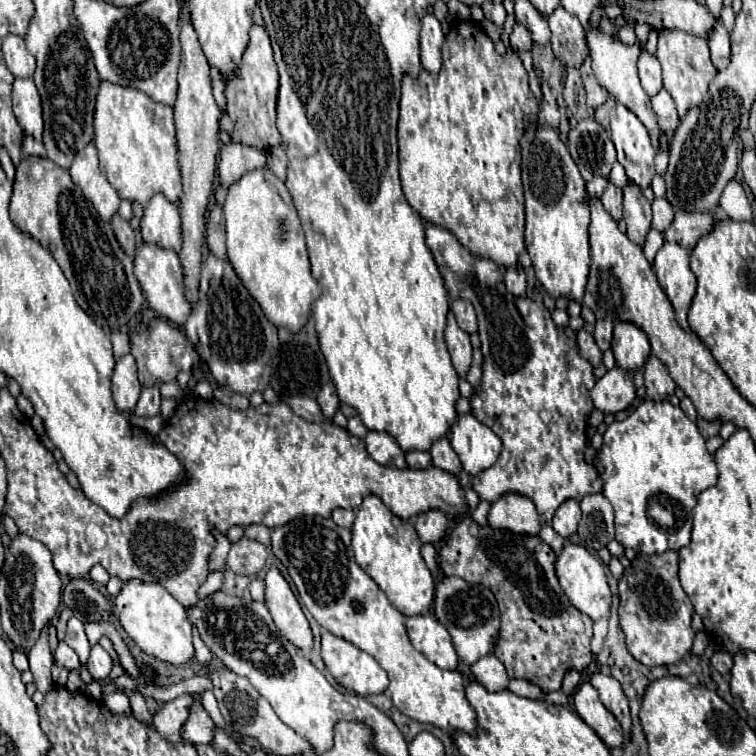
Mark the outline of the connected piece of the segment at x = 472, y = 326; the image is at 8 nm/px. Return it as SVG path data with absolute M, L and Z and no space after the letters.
M457 299L457 301L451 301L451 309L459 321L459 327L465 329L467 333L475 333L477 331L477 319L475 319L475 311L473 311L473 305L465 299Z

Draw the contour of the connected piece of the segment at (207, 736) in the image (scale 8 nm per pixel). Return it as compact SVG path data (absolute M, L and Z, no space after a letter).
M195 701L189 711L189 721L181 729L183 737L189 743L211 743L213 729L215 729L215 723L211 721L211 717L203 709L203 705L199 701Z

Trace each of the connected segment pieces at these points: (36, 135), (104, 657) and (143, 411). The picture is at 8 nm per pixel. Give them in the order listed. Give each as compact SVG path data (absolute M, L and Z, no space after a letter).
M15 79L13 83L13 111L27 135L35 141L43 139L43 111L41 97L33 79Z
M93 645L91 647L91 657L87 661L87 669L89 669L91 677L103 681L103 679L109 677L111 667L113 667L113 657L101 645Z
M145 387L141 391L141 397L137 401L135 407L135 415L137 417L153 417L159 413L161 407L161 395L159 395L159 387Z

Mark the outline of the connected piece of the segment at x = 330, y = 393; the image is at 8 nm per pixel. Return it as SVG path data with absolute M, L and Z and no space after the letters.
M327 383L327 385L319 391L317 401L319 401L319 405L321 405L321 409L323 409L323 413L325 413L327 417L333 417L333 415L339 411L339 405L341 405L339 395L337 395L333 383Z

